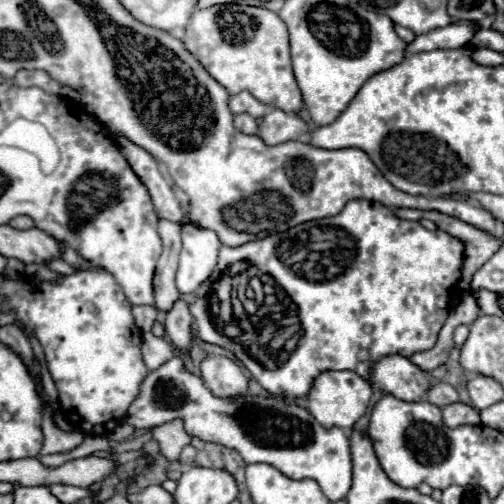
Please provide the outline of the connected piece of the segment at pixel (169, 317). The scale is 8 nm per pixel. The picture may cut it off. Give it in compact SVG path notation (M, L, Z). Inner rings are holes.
M182 298L176 300L176 304L166 312L164 328L166 328L170 342L176 348L180 348L180 350L190 348L190 344L192 344L192 314L190 314L186 300L182 300Z

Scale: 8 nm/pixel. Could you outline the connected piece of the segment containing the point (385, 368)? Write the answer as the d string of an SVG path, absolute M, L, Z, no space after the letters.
M386 356L372 368L372 384L406 402L420 402L432 386L430 376L404 356Z

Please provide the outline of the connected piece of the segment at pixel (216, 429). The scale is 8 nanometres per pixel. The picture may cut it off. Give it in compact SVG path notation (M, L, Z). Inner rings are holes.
M180 356L170 358L146 376L138 400L134 400L128 410L126 422L136 428L154 428L174 418L184 420L184 428L190 436L228 446L236 450L248 464L264 462L278 468L292 480L316 480L330 502L346 498L348 488L352 486L350 438L342 428L322 428L306 408L296 406L280 396L260 398L244 394L232 400L216 398L198 376L184 368Z

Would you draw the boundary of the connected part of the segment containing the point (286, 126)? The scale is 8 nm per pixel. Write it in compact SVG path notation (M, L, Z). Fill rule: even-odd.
M272 108L258 126L258 136L264 144L282 144L288 140L298 140L302 132L306 132L306 122L296 114L282 112L280 108Z

